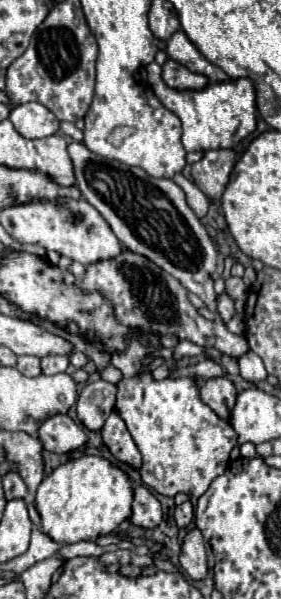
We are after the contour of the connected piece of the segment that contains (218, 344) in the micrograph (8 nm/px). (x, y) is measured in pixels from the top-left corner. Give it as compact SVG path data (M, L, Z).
M127 248L119 256L101 260L85 266L85 272L75 280L83 292L99 292L113 306L113 316L119 324L135 328L147 334L175 336L179 340L189 340L201 348L217 348L219 352L241 358L249 346L243 336L231 334L223 322L211 322L199 314L199 310L189 302L187 288L167 272L163 272L149 258L135 254Z

